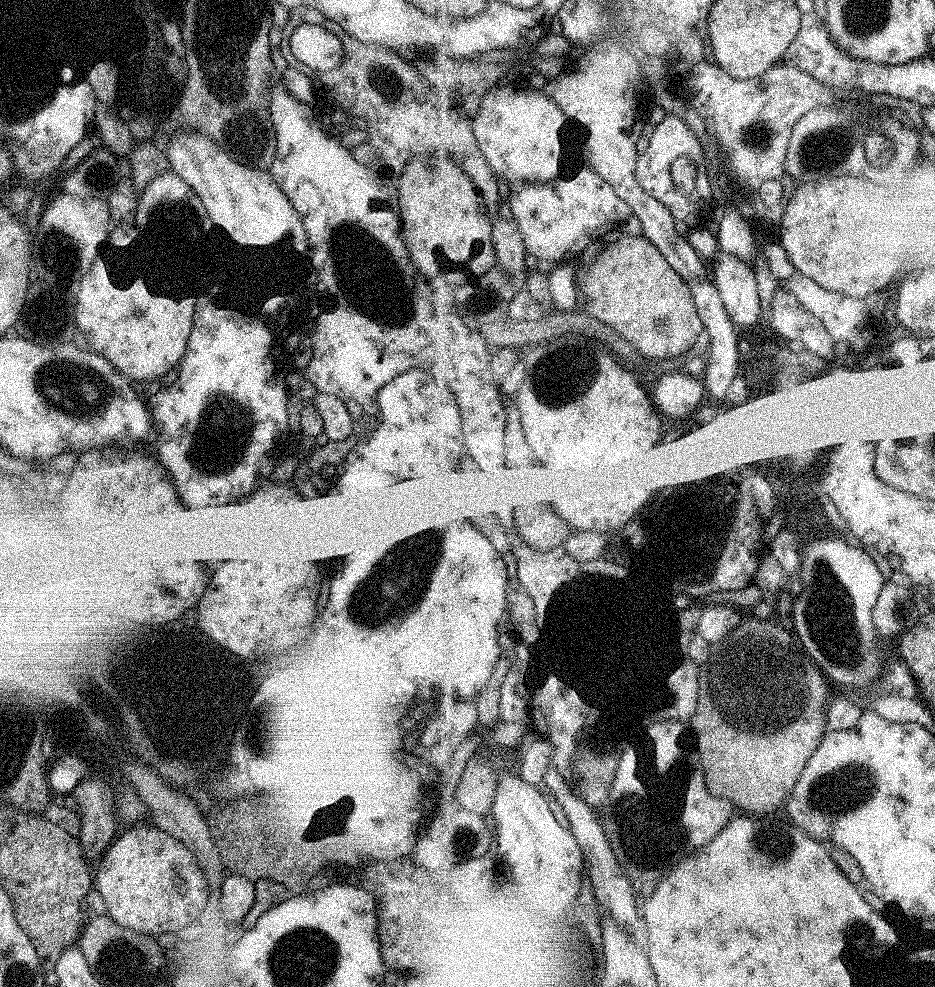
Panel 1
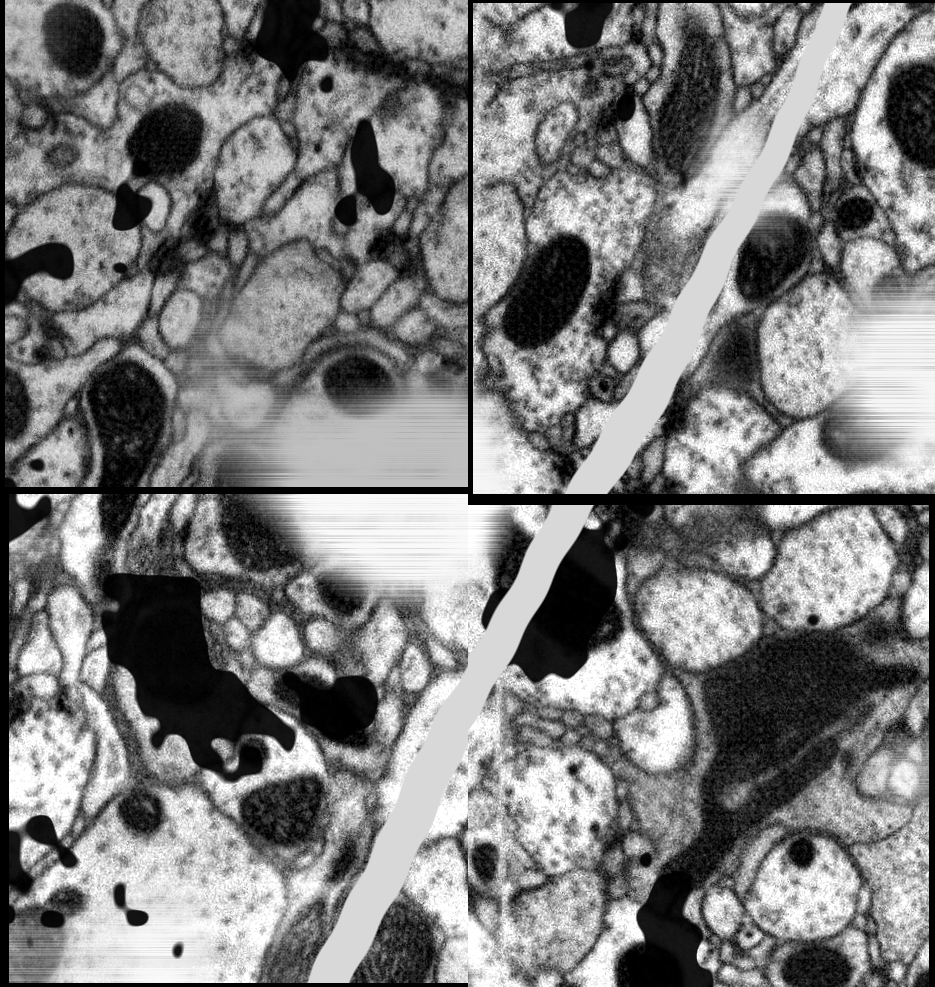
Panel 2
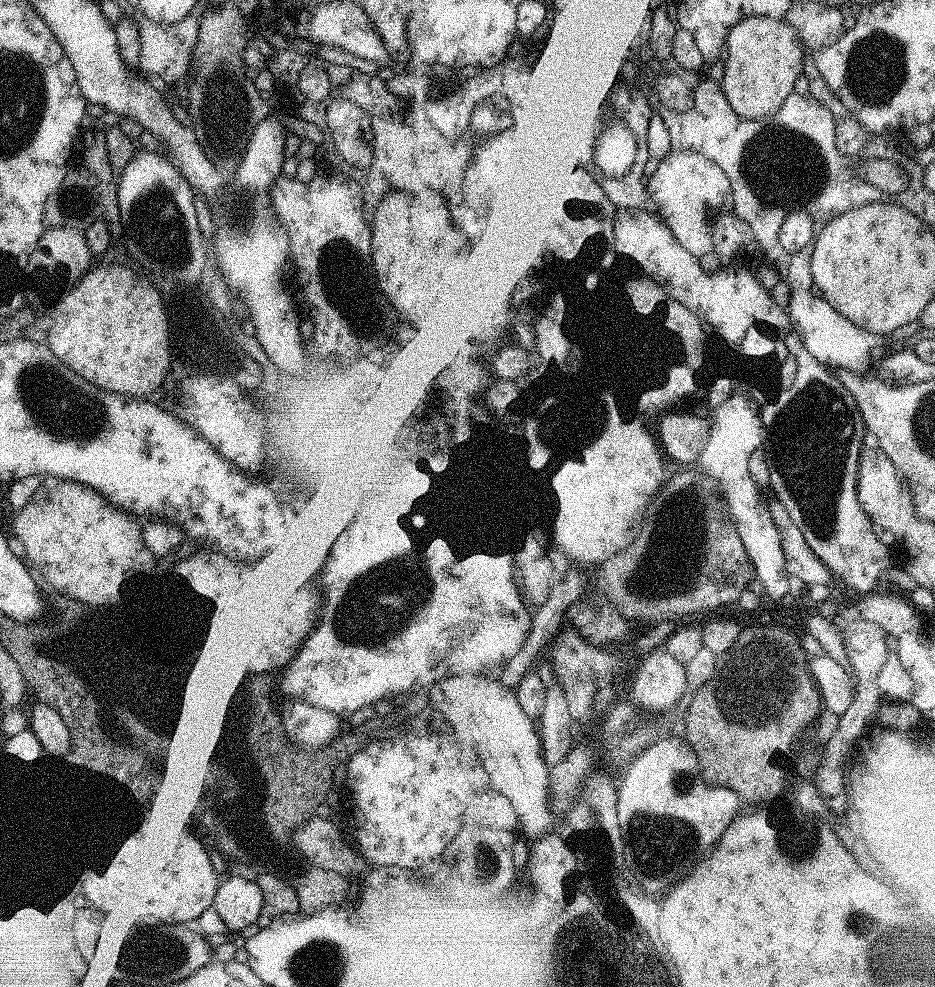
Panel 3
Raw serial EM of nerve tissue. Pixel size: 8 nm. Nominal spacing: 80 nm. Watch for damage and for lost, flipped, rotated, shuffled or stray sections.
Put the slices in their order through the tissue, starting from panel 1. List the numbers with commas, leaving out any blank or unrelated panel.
1, 2, 3

